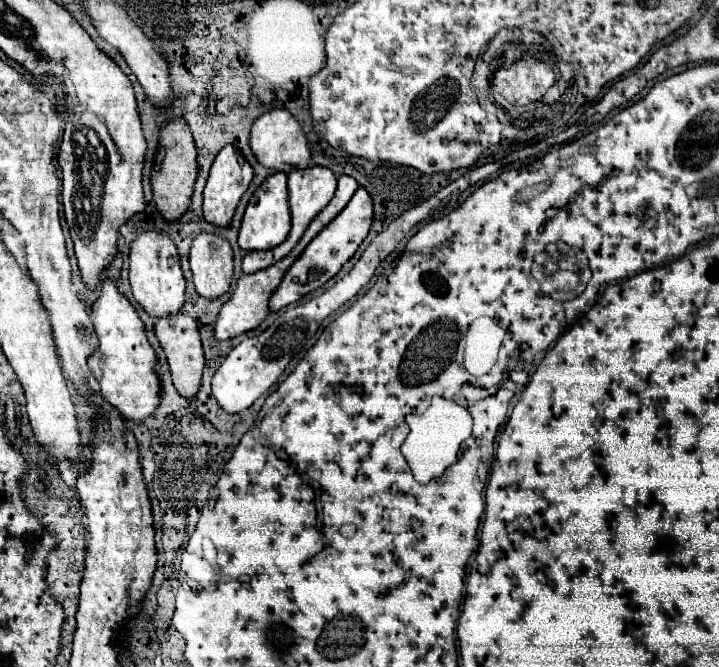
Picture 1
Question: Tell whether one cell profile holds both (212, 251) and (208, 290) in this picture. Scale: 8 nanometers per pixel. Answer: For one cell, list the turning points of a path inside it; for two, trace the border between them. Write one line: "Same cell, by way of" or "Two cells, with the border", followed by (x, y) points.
Same cell, by way of (208, 283)

